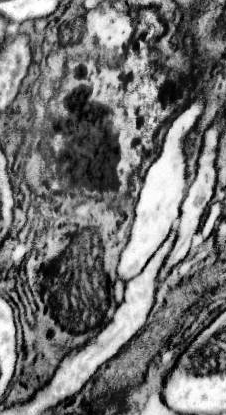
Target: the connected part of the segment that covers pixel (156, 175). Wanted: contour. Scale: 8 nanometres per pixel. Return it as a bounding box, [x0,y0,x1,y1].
[117,95,205,281]

